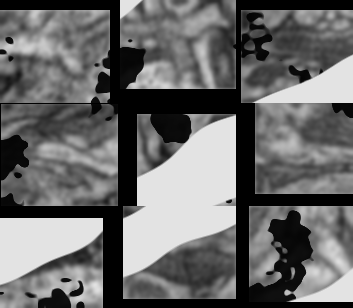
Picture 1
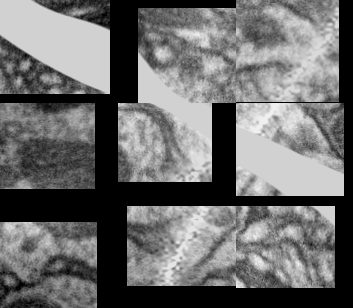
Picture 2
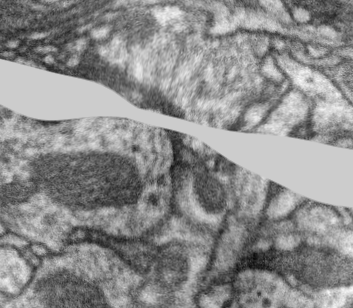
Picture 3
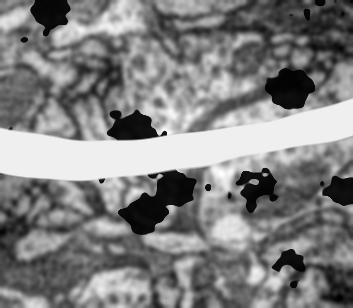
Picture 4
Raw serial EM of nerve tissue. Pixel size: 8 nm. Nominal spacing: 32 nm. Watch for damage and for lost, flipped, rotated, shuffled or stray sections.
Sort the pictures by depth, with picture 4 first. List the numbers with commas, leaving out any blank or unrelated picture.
4, 1, 3, 2

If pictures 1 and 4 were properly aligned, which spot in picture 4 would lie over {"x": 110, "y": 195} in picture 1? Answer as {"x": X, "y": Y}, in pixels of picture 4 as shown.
{"x": 97, "y": 85}

